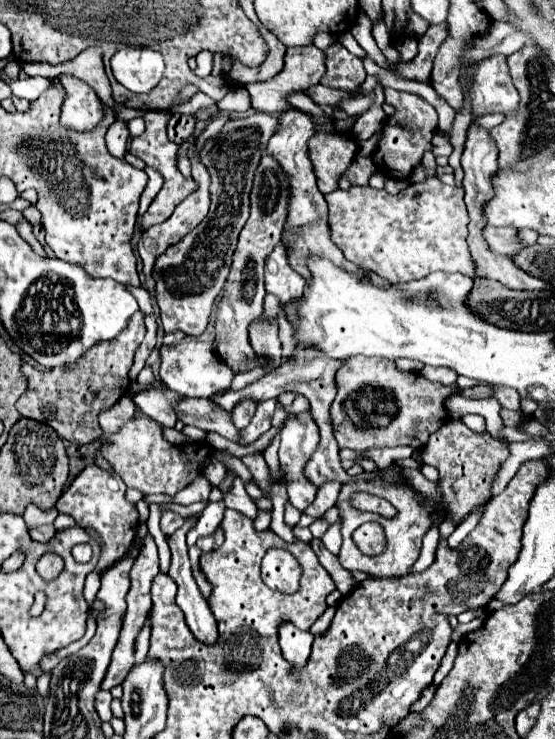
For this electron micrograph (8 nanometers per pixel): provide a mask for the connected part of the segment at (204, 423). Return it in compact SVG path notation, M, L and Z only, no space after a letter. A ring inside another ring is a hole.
M181 397L181 401L175 405L177 419L185 425L199 427L207 433L219 433L225 439L237 439L239 429L231 423L231 415L221 411L217 405L211 403L211 399L195 399L195 397Z

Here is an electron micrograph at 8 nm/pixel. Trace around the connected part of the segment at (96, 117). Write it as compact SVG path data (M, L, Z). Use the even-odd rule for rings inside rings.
M59 75L65 87L65 101L61 107L61 125L75 131L91 131L103 119L101 99L95 91L73 75Z

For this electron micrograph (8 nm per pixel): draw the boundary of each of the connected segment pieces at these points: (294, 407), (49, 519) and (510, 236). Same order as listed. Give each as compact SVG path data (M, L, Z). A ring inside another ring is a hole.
M297 395L293 403L288 407L283 407L285 413L301 413L308 411L310 408L309 401L302 395Z
M29 505L29 507L25 509L25 515L23 515L27 529L33 529L33 527L39 527L39 525L45 525L45 523L53 523L55 517L57 517L55 507L53 507L53 509L47 509L47 511L41 511L41 509L35 507L35 505Z
M487 227L485 229L485 239L489 247L495 253L501 255L517 255L525 245L519 241L519 231L515 227Z

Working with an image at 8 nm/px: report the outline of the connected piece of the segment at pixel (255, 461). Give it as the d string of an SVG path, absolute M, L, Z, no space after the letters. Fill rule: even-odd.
M264 451L252 455L247 455L241 458L241 460L251 472L259 487L266 491L268 498L271 499L272 484L270 483L269 469L264 460L263 453Z

